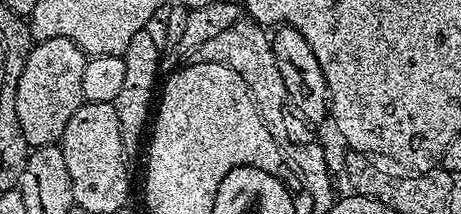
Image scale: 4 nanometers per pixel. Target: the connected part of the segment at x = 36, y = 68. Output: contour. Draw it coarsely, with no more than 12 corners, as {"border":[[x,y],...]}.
{"border":[[33,43],[16,87],[29,145],[63,133],[84,96],[85,49]]}

